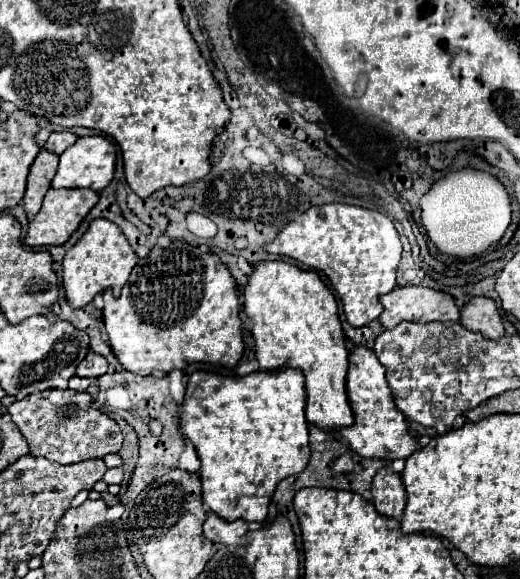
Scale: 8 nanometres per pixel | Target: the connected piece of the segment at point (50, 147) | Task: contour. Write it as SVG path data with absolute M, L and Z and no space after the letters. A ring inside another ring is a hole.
M66 130L66 132L52 132L50 138L48 138L46 144L44 144L44 150L54 152L54 154L62 154L62 152L64 152L68 146L72 146L76 140L78 140L78 136L76 136L74 132L70 132L70 130Z

